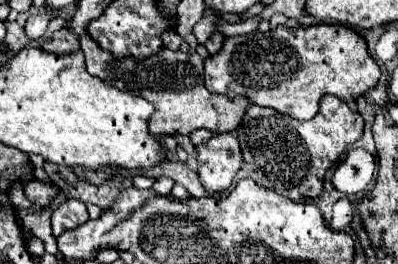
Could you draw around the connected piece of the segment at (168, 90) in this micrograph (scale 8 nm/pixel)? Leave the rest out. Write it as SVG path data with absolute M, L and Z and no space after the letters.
M89 34L81 36L81 52L85 56L87 72L91 76L101 78L103 82L119 88L129 90L151 104L155 104L155 114L149 118L149 130L153 136L161 134L191 134L197 128L207 128L215 134L233 132L243 120L243 112L251 106L245 96L237 96L235 100L229 100L227 96L209 94L203 86L203 60L197 56L197 52L183 54L181 50L173 52L169 48L163 48L155 56L147 60L115 60L109 52L101 50L95 40L91 40Z

